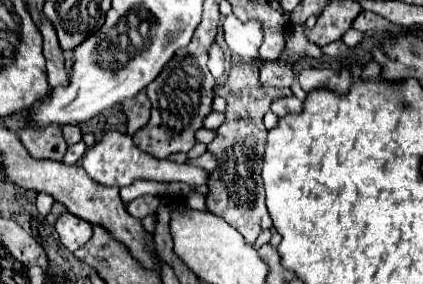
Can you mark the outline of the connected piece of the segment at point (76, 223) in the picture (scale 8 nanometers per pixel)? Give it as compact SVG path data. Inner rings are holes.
M63 212L59 216L59 220L55 222L55 230L59 234L61 244L71 252L81 248L93 236L93 226L69 212Z

